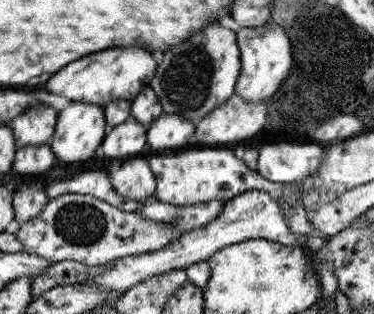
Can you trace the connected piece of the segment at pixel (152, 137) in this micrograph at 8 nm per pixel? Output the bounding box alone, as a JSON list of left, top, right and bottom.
[146,115,195,152]

